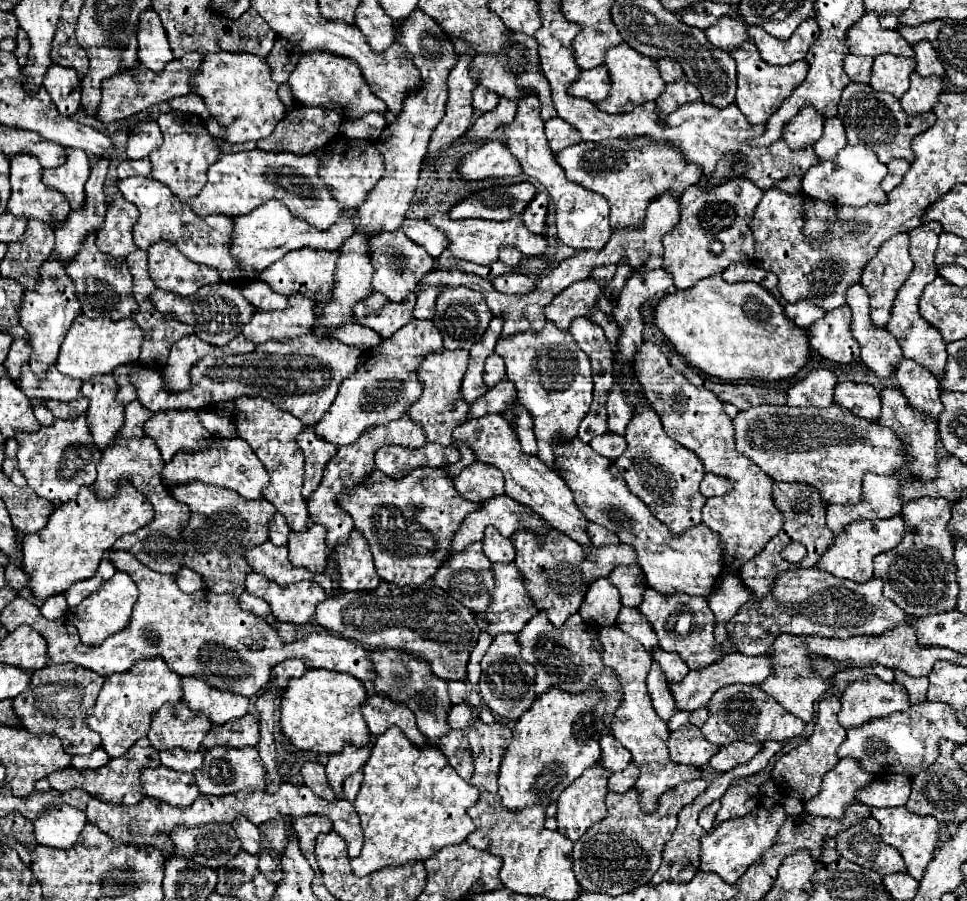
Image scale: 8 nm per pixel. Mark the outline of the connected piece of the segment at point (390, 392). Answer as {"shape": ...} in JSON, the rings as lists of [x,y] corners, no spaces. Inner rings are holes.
{"shape":[[[410,321],[406,327],[396,331],[390,339],[378,343],[378,347],[366,349],[358,361],[358,371],[342,383],[330,411],[314,425],[314,433],[332,445],[350,445],[366,427],[374,423],[390,423],[406,415],[410,403],[422,393],[422,383],[418,383],[416,369],[424,355],[430,351],[442,351],[442,335],[432,321]]]}

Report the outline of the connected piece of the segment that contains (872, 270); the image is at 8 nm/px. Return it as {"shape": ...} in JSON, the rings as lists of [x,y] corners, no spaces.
{"shape":[[[898,233],[894,235],[892,239],[888,239],[878,255],[866,265],[864,273],[862,273],[862,285],[870,297],[870,319],[872,319],[872,325],[874,327],[884,327],[890,319],[890,309],[892,309],[892,303],[896,299],[896,293],[898,289],[902,287],[902,283],[908,279],[914,263],[910,259],[910,241],[908,241],[908,235],[906,233]]]}

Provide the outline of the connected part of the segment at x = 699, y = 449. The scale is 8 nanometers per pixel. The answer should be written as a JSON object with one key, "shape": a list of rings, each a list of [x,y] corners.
{"shape":[[[644,341],[642,347],[636,349],[632,367],[636,379],[644,385],[646,399],[658,413],[668,437],[688,447],[702,461],[706,473],[734,481],[734,487],[726,495],[706,501],[702,509],[702,523],[714,531],[724,545],[722,567],[740,571],[740,567],[758,555],[760,549],[764,549],[782,527],[782,513],[776,511],[774,499],[770,497],[770,483],[774,481],[760,471],[758,465],[750,463],[750,459],[736,455],[734,425],[724,413],[724,403],[710,391],[698,389],[684,375],[680,375],[654,343]]]}

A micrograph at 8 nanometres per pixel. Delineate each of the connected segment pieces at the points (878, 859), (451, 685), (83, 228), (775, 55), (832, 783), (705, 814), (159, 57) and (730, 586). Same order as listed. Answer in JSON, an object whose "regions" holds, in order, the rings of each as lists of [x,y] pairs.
{"regions":[[[[874,817],[862,821],[860,825],[854,825],[852,829],[842,831],[836,837],[836,851],[848,861],[872,869],[880,875],[906,873],[906,865],[902,863],[898,851],[882,841],[879,823]]],[[[448,681],[448,695],[450,695],[452,703],[464,701],[466,699],[466,691],[468,691],[466,681]]],[[[102,155],[92,165],[90,179],[86,183],[86,205],[78,211],[72,211],[66,223],[60,229],[56,229],[54,251],[58,251],[64,263],[68,263],[76,255],[84,235],[88,235],[90,231],[96,231],[104,223],[106,201],[104,201],[102,187],[108,173],[108,165],[110,165],[110,155]]],[[[808,19],[794,31],[794,35],[782,43],[774,39],[772,35],[766,35],[766,31],[758,31],[758,27],[748,27],[750,39],[756,43],[762,59],[770,65],[792,65],[796,61],[802,61],[808,53],[808,49],[818,39],[818,23],[816,19]]],[[[840,759],[838,765],[824,775],[822,791],[804,803],[806,813],[840,819],[850,803],[856,803],[856,789],[868,785],[874,775],[864,773],[854,759]]],[[[714,801],[714,803],[710,803],[708,807],[704,807],[704,809],[700,811],[700,819],[698,819],[698,823],[702,825],[704,831],[710,831],[710,829],[714,827],[714,817],[716,817],[718,809],[720,809],[720,801]]],[[[146,9],[138,23],[138,59],[150,71],[162,71],[174,59],[166,39],[166,31],[154,9]]],[[[726,573],[720,579],[720,587],[714,595],[710,595],[708,603],[710,609],[716,615],[716,621],[720,621],[720,625],[716,625],[714,629],[714,639],[716,643],[722,647],[722,643],[726,641],[726,627],[724,623],[740,609],[740,605],[744,605],[750,597],[750,591],[742,585],[740,577],[734,573]]]]}

